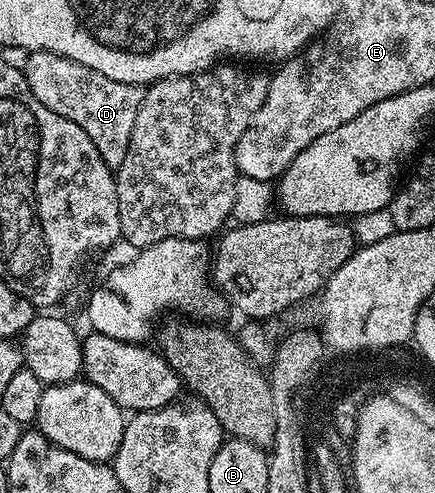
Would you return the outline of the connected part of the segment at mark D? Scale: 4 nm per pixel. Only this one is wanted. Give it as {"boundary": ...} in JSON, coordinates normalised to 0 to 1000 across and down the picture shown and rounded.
{"boundary":[[[71,105],[57,114],[57,164],[67,170],[67,187],[108,215],[108,223],[126,223],[145,239],[172,247],[172,256],[191,256],[200,280],[218,288],[237,329],[246,337],[267,343],[292,320],[292,304],[301,288],[301,264],[310,256],[310,231],[320,231],[320,215],[333,197],[333,178],[320,170],[276,170],[246,150],[228,150],[228,142],[209,142],[209,134],[191,134],[163,118],[145,118],[124,105]]]}

